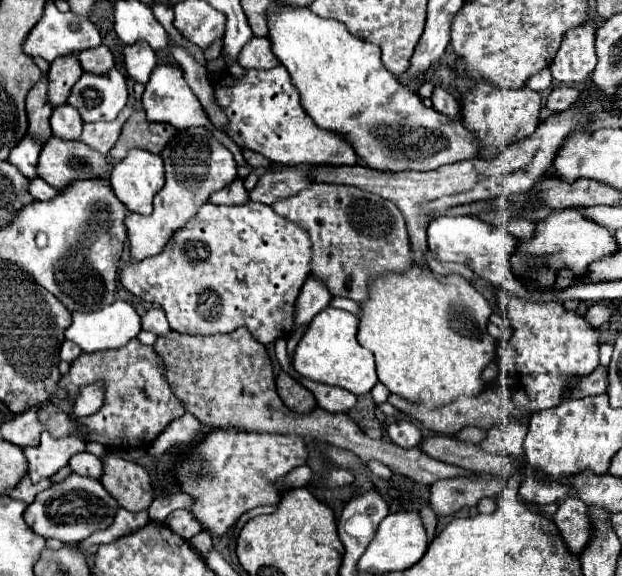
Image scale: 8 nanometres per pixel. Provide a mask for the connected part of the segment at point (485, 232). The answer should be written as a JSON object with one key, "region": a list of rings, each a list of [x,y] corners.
{"region":[[[439,216],[437,220],[433,220],[433,224],[429,224],[427,228],[429,234],[429,250],[435,254],[435,258],[439,262],[457,262],[457,264],[465,264],[467,268],[471,268],[479,278],[487,280],[491,286],[509,292],[517,298],[523,298],[527,302],[533,304],[549,304],[549,302],[561,302],[561,304],[573,300],[573,296],[569,294],[569,288],[565,292],[557,292],[557,294],[549,294],[549,292],[535,292],[535,290],[527,290],[523,284],[519,284],[515,280],[515,276],[509,272],[509,252],[513,252],[513,236],[499,226],[489,226],[485,222],[481,222],[479,218],[473,216]]]}

